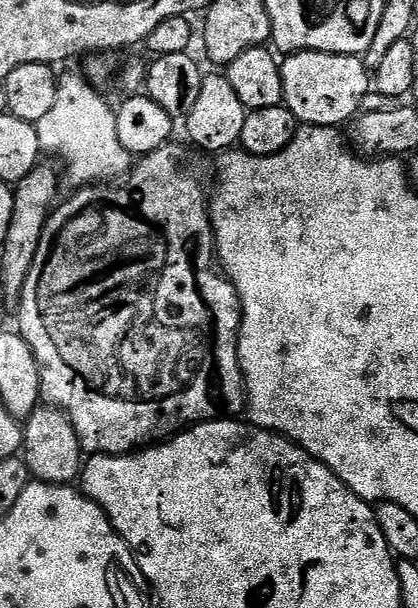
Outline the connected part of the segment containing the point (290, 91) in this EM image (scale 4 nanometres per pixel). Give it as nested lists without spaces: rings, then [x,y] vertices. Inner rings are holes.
[[[304,51],[284,56],[281,68],[283,104],[303,125],[346,126],[364,108],[363,100],[373,89],[372,74],[359,55]]]

